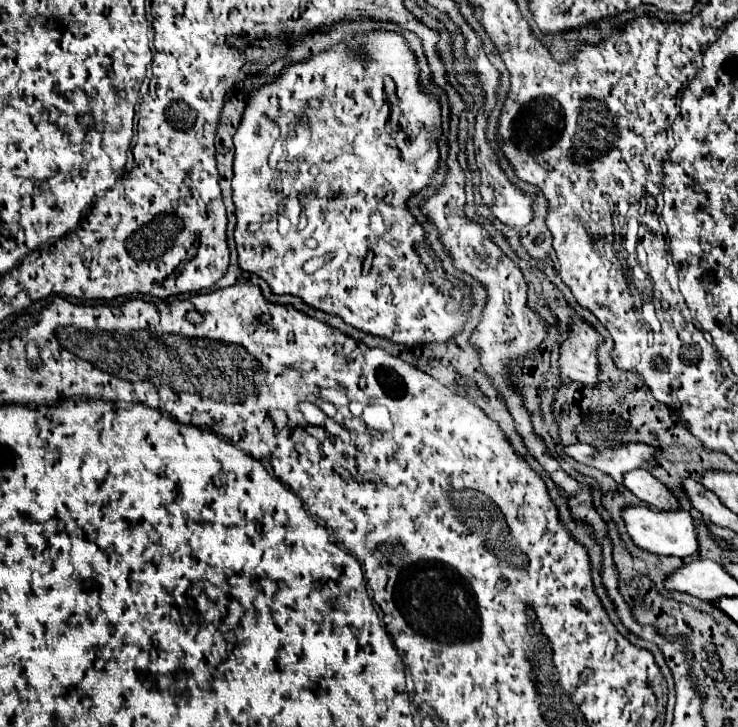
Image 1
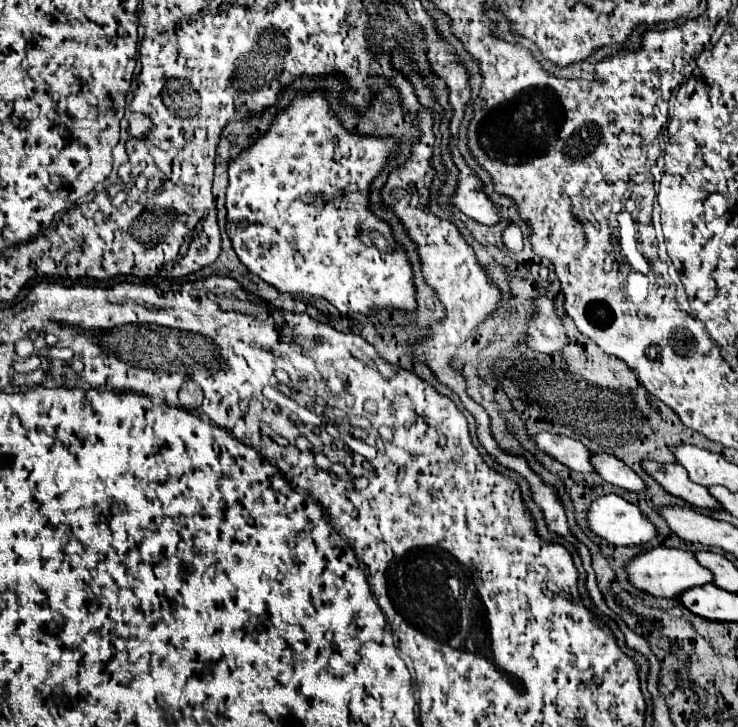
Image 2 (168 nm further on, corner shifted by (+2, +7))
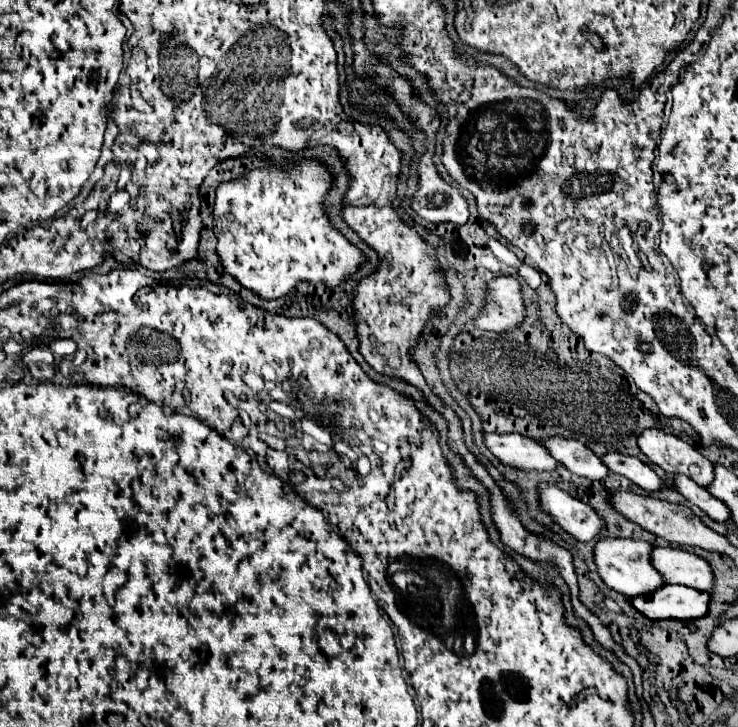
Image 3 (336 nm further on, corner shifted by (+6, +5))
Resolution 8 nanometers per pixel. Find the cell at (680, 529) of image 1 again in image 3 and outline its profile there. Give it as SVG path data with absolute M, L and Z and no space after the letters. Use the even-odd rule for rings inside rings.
M540 484L540 500L554 522L570 532L576 540L588 542L600 538L606 522L590 504L572 498L558 486L550 484Z

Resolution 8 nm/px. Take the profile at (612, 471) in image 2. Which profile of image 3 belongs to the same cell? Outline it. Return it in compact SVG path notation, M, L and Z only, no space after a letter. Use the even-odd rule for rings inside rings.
M554 436L540 444L544 444L548 452L558 462L562 462L572 474L584 476L588 480L598 480L598 482L604 482L610 476L610 470L606 468L606 464L602 464L602 460L580 440L566 440L566 438Z

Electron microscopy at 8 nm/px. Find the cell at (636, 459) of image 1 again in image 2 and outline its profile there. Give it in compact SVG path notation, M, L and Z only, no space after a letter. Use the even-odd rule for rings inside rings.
M538 432L536 436L532 436L532 440L536 442L536 446L548 454L550 458L558 460L560 464L568 466L574 472L594 472L590 470L590 450L586 446L582 446L580 442L568 438L568 436L558 436L558 434L550 434L550 432Z

